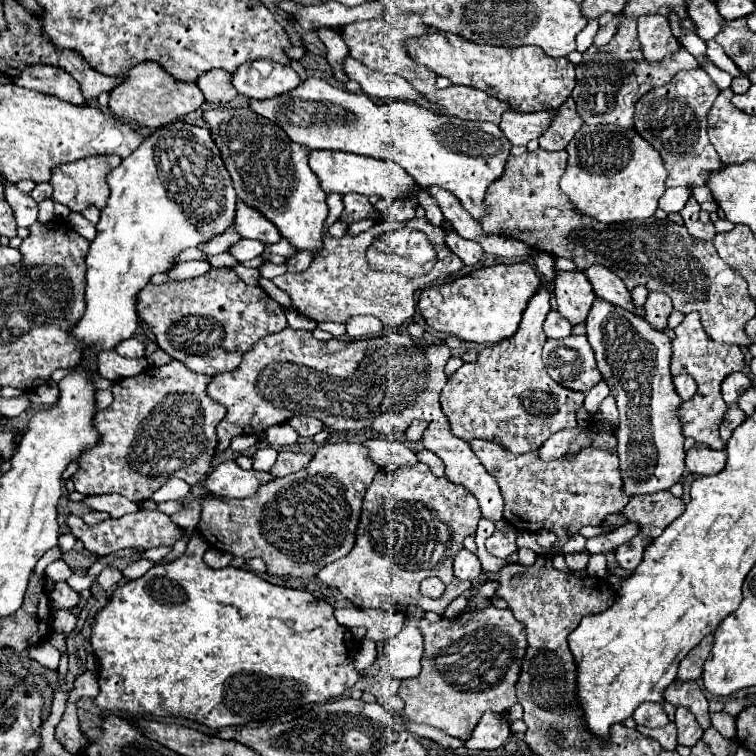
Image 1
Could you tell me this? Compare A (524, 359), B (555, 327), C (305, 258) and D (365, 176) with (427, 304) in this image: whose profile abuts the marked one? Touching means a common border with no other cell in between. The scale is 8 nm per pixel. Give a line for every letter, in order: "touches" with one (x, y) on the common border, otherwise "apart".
A: touches (520, 318)
B: apart
C: apart
D: apart

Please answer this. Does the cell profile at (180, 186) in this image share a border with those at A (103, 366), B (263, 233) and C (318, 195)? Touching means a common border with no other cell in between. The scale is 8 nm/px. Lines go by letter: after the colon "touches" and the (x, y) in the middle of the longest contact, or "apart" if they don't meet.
A: touches (96, 356)
B: touches (235, 214)
C: touches (223, 162)

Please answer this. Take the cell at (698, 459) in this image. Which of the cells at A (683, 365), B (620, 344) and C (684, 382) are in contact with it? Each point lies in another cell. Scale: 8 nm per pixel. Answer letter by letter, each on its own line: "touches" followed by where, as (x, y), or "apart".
A: touches (709, 447)
B: touches (684, 461)
C: apart

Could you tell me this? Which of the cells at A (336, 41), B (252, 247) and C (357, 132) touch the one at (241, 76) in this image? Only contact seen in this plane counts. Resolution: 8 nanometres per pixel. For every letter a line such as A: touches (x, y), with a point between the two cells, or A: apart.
A: apart
B: apart
C: touches (276, 95)

